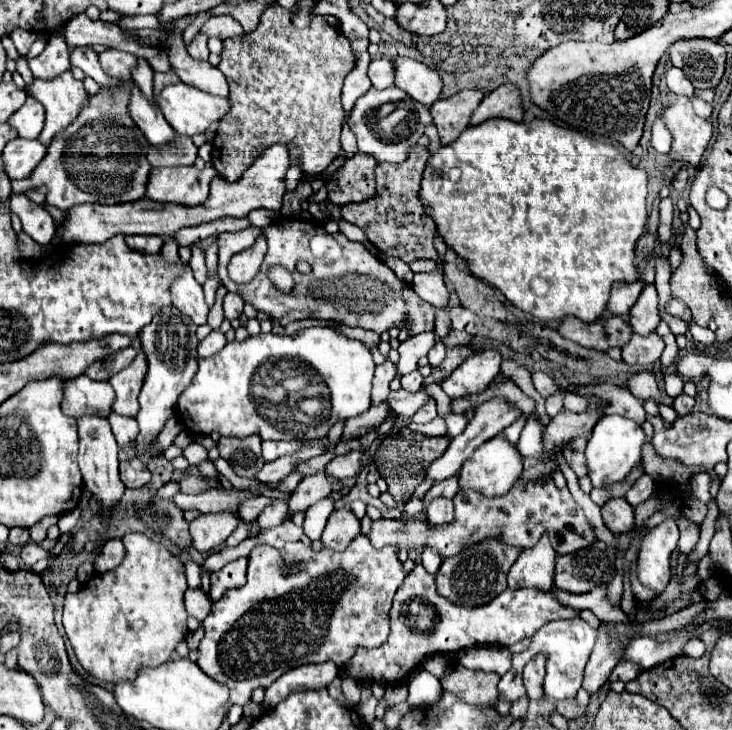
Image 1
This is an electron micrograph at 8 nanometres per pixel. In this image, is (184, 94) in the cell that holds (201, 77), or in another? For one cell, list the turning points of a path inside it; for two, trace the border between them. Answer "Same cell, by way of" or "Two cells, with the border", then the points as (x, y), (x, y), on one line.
Two cells, with the border (181, 82), (186, 83), (187, 85), (192, 85), (197, 89), (201, 89), (201, 91), (204, 91), (205, 93), (210, 93), (211, 95), (228, 98)

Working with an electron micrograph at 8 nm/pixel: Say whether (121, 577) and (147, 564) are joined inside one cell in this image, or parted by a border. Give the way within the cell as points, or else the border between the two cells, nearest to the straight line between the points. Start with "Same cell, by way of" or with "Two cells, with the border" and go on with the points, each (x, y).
Same cell, by way of (135, 575)

